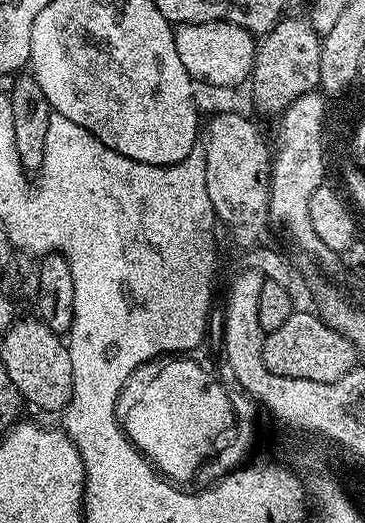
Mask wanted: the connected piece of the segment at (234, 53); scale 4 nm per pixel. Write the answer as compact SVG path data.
M222 18L211 22L198 21L197 24L176 25L173 37L175 50L179 50L179 62L194 81L206 80L213 88L229 88L250 79L255 55L255 36L252 32Z

